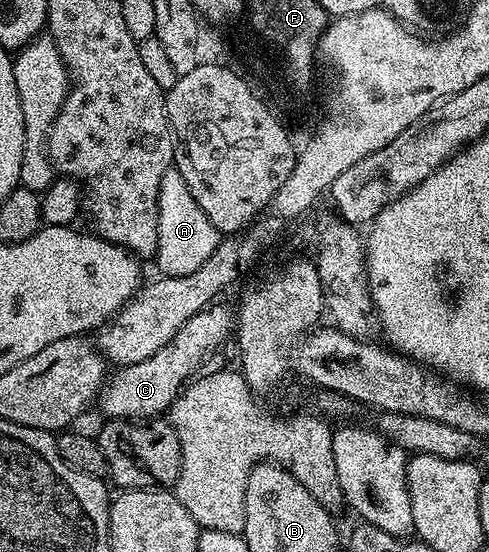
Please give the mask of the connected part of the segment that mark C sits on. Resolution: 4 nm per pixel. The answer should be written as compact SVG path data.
M216 301L205 310L189 317L189 321L185 321L185 325L181 325L181 329L177 329L177 333L173 333L173 341L161 345L161 349L157 349L157 353L153 357L149 357L145 361L137 361L128 367L118 368L104 382L103 390L99 392L97 407L104 411L104 416L107 419L132 421L162 416L181 394L188 380L199 371L198 367L230 335L232 338L237 327L237 315L233 307L223 302Z

